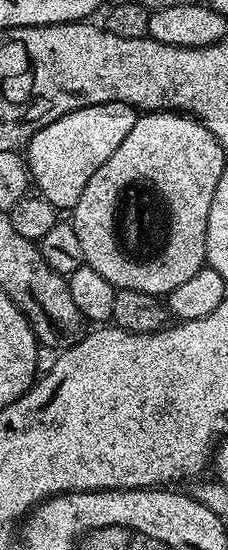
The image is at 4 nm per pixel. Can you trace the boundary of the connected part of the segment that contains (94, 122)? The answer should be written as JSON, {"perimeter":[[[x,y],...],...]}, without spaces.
{"perimeter":[[[104,102],[96,106],[77,108],[56,118],[56,122],[39,128],[35,136],[30,139],[30,143],[24,148],[24,159],[26,167],[30,170],[33,187],[45,200],[52,202],[54,208],[74,209],[76,202],[80,202],[80,194],[84,194],[84,186],[88,186],[88,178],[92,178],[92,174],[96,174],[96,170],[100,170],[100,166],[104,166],[104,162],[108,162],[108,158],[112,158],[112,154],[116,154],[120,142],[124,142],[124,138],[128,138],[128,130],[132,130],[132,126],[138,121],[138,118],[139,113],[130,104]]]}

